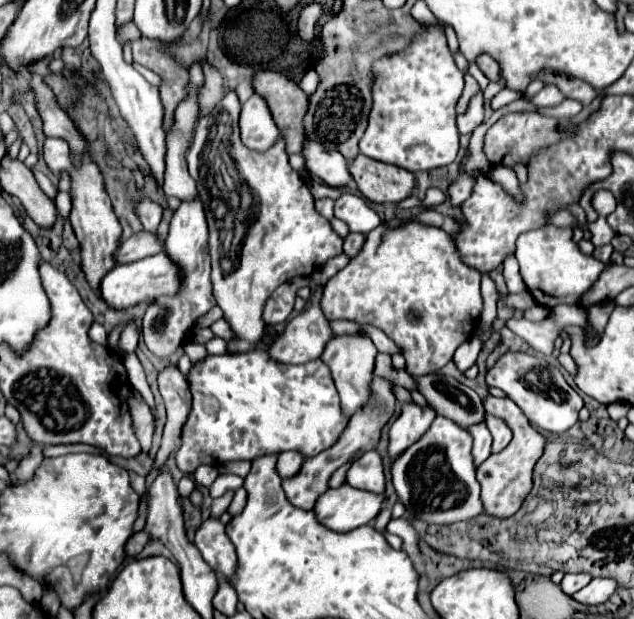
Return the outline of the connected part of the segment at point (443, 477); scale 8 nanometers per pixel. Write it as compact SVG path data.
M437 415L431 429L393 463L393 467L391 467L393 487L395 487L399 501L405 505L405 509L411 517L423 519L425 523L451 525L451 523L475 519L485 511L481 497L479 497L479 481L475 479L475 463L473 463L473 455L471 455L471 443L473 443L473 439L467 431L463 431L457 423L451 423L451 419Z

